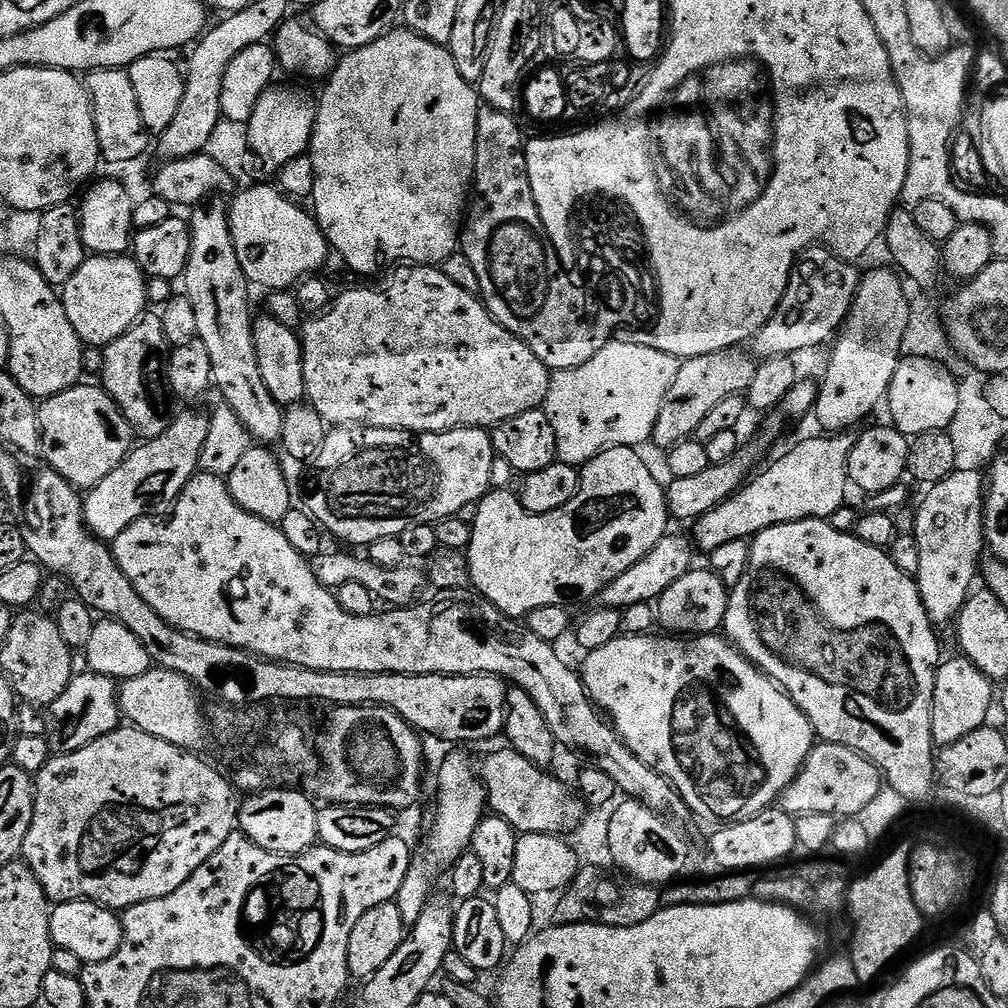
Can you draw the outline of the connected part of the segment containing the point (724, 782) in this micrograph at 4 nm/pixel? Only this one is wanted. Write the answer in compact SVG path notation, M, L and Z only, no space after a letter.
M649 634L647 636L618 635L614 642L601 646L599 650L587 653L583 658L584 670L582 679L589 698L597 708L606 713L621 741L632 751L646 766L657 771L672 784L676 792L684 799L689 813L693 817L701 816L704 820L720 820L716 822L735 822L749 820L773 807L783 796L786 786L800 773L800 767L806 762L814 747L814 733L812 724L802 710L791 698L784 693L779 684L774 683L765 672L755 668L731 642L720 634L693 635L691 638L677 638L672 634Z

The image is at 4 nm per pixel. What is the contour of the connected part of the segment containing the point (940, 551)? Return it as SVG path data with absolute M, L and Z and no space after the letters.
M974 470L954 471L942 482L931 485L924 496L924 501L916 508L915 538L918 542L918 554L921 560L918 565L918 574L914 577L920 588L920 597L928 611L933 625L951 625L960 615L962 606L967 602L974 585L978 580L978 565L980 555L986 552L984 539L984 498L986 495L986 480L980 472Z

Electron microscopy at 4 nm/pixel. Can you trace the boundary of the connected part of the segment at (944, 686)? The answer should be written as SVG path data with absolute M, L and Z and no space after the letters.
M962 654L955 655L949 660L947 657L936 669L930 726L935 743L940 746L958 742L958 738L966 738L966 734L985 727L989 723L988 711L994 708L994 681L986 678L986 674L982 674L982 670L974 666L974 662L970 662Z

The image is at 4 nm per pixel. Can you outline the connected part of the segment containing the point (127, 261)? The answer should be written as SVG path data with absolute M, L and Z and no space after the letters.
M128 254L89 255L78 274L62 285L62 299L66 318L70 318L70 326L74 326L81 342L101 350L126 334L126 330L136 324L150 304L148 280L135 259Z

